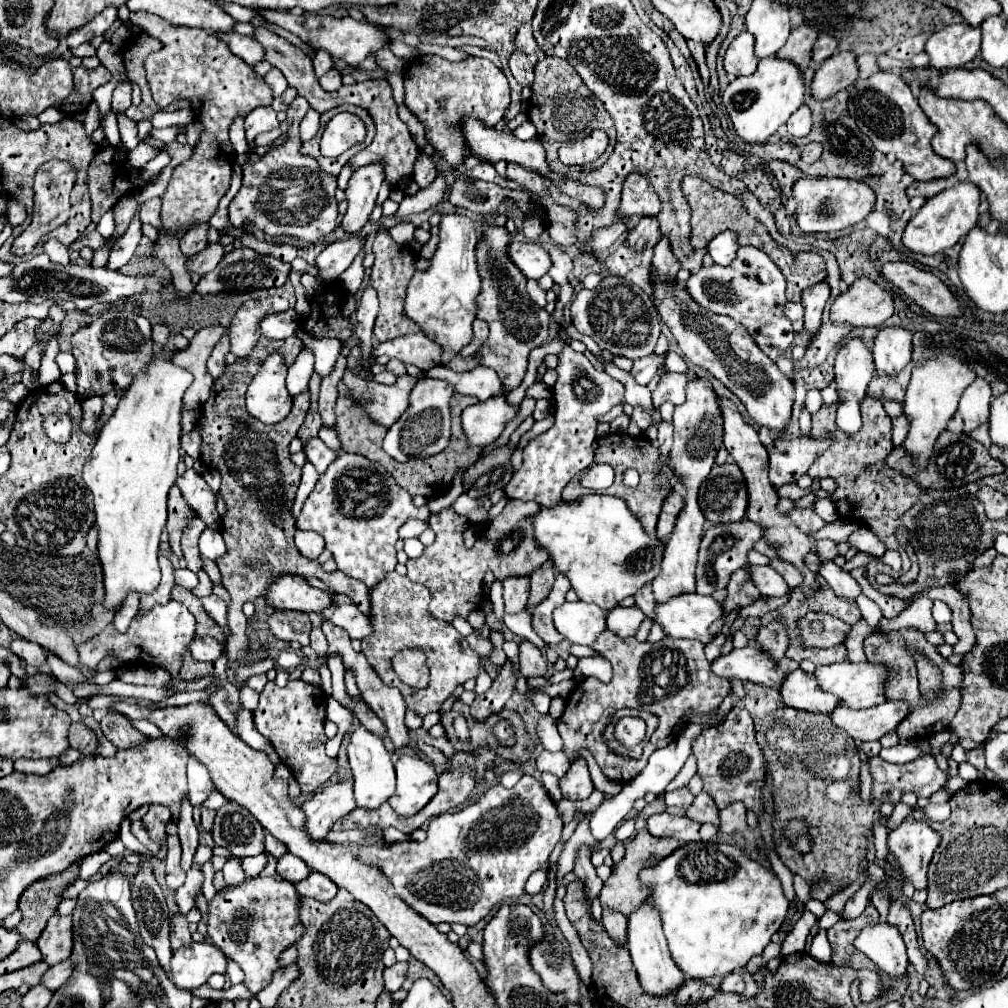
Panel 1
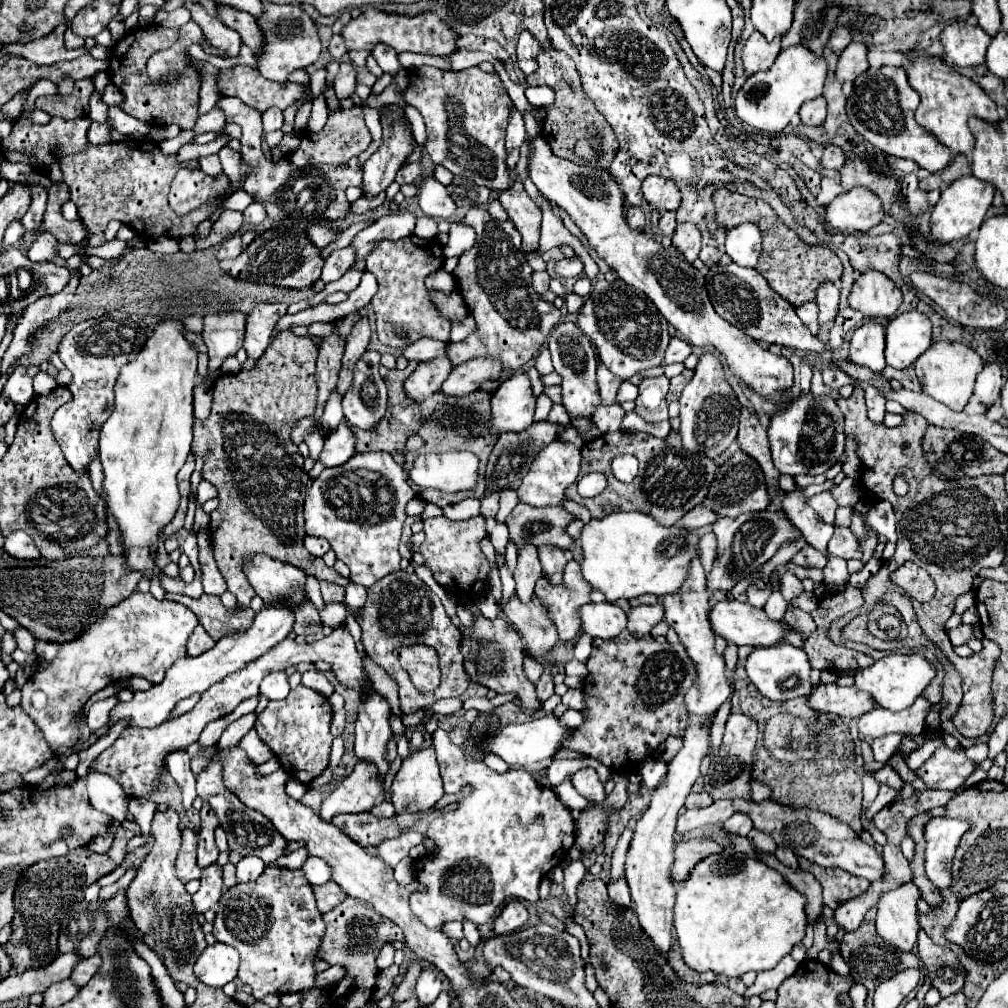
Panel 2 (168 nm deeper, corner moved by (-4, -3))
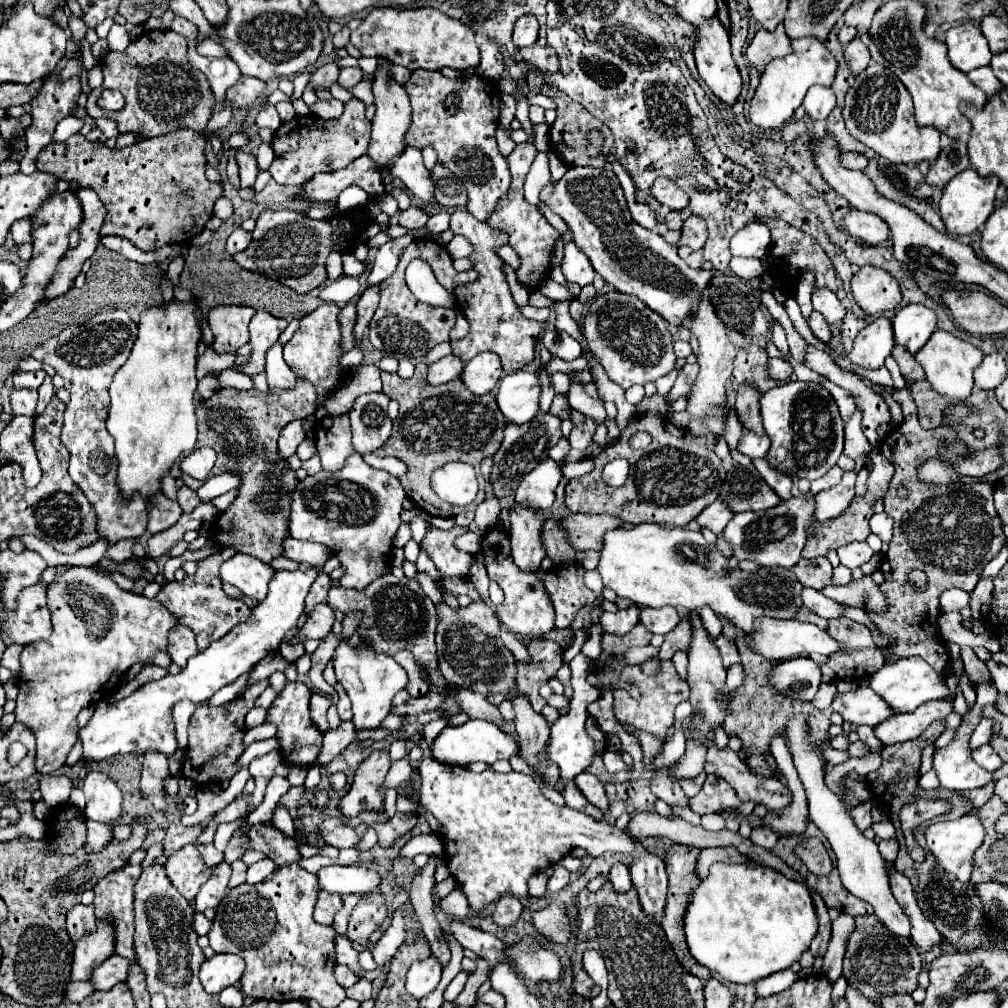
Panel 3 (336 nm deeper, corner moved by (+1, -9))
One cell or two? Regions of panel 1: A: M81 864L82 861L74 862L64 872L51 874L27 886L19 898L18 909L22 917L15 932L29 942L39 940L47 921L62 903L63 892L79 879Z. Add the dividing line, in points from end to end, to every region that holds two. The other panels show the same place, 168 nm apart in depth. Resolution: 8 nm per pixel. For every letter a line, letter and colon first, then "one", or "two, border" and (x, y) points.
A: one

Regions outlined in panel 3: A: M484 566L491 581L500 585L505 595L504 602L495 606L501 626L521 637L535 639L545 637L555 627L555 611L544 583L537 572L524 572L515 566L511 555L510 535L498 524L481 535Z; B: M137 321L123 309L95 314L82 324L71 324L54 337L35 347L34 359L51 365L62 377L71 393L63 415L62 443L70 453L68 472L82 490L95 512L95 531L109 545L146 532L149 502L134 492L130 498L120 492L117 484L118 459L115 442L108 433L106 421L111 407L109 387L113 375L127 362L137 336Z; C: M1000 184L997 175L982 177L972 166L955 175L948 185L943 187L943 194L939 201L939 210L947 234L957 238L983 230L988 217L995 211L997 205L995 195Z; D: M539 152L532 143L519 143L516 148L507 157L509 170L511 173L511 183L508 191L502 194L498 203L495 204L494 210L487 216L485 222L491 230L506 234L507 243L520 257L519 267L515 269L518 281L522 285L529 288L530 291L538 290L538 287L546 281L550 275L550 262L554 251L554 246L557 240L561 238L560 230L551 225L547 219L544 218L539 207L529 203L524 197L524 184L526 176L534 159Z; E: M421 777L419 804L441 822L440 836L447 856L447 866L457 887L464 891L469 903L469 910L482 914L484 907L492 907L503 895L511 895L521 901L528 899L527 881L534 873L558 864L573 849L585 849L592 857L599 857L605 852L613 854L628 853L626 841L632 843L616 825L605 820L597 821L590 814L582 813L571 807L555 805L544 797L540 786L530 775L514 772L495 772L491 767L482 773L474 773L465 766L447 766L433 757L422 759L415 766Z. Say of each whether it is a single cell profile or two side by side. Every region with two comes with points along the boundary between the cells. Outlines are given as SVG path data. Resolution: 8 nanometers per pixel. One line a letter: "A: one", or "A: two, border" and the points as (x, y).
A: one
B: one
C: one
D: one
E: one

